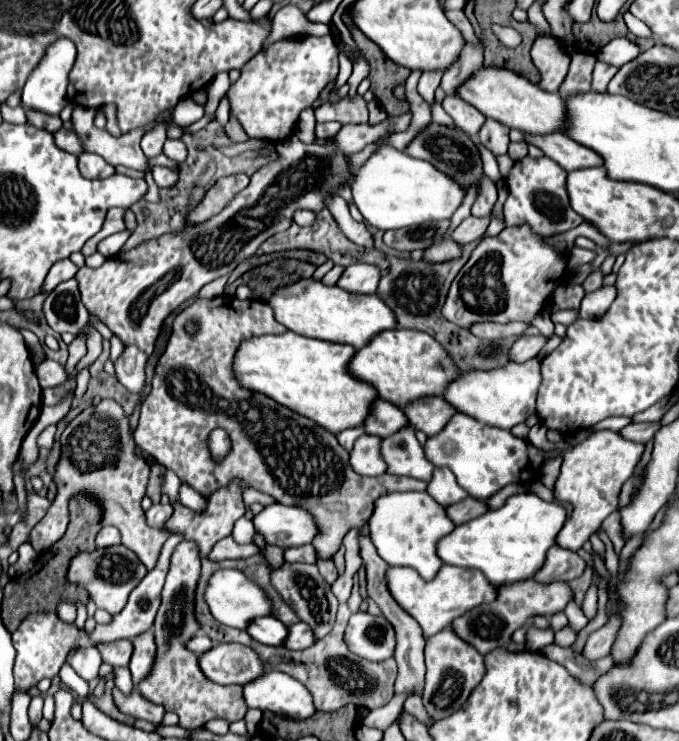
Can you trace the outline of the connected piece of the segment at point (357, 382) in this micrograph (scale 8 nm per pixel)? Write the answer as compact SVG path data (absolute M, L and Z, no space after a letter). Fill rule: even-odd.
M294 332L278 336L268 334L242 342L234 360L234 372L242 386L278 400L278 404L314 420L332 434L340 434L346 428L364 426L374 402L380 398L372 384L350 372L354 352L350 344L334 344Z

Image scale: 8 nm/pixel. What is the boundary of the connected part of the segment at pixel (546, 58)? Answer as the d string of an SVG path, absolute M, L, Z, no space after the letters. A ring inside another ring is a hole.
M536 38L532 46L532 62L540 72L538 86L546 92L558 92L570 64L570 56L564 52L558 52L558 46L554 40Z

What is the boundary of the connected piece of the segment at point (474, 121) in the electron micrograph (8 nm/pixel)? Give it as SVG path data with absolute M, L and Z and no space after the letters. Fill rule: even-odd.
M446 96L442 102L442 108L452 116L454 124L470 136L476 136L486 120L474 106L466 104L464 100L460 100L456 96Z

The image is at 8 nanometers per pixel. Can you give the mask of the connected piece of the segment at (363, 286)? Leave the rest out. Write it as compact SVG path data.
M352 264L344 270L342 278L338 280L338 286L348 292L358 294L374 294L378 290L380 282L380 268L374 264Z

